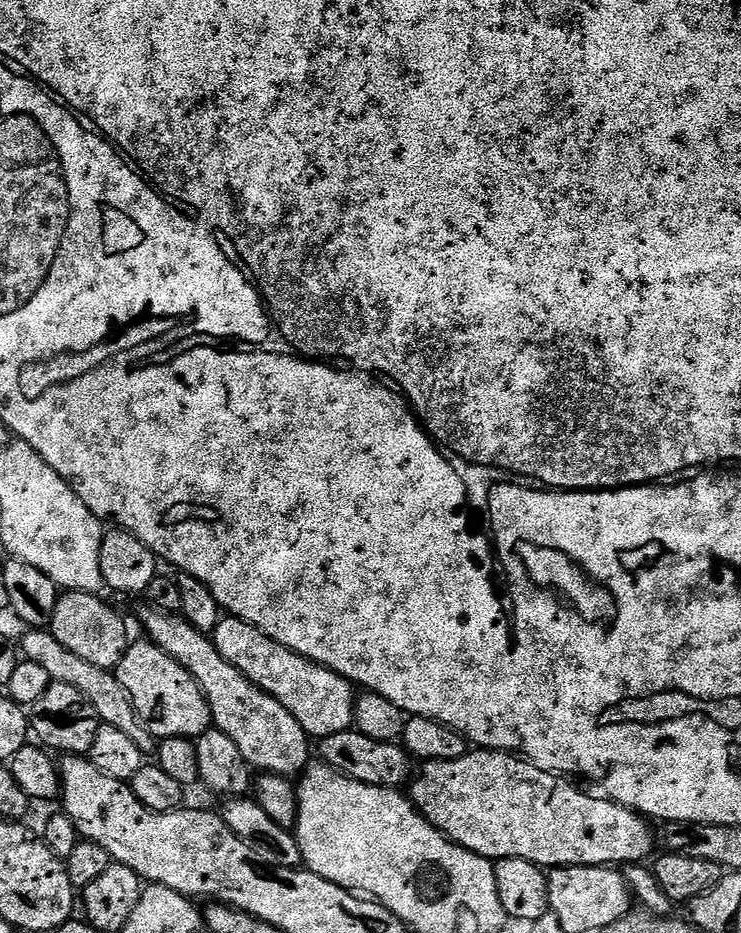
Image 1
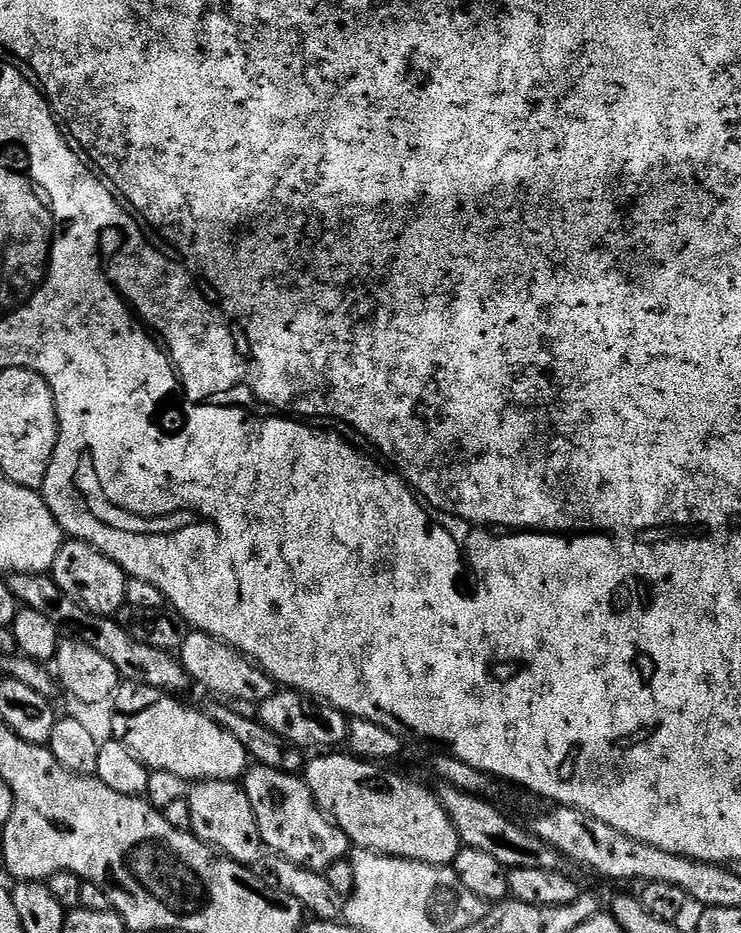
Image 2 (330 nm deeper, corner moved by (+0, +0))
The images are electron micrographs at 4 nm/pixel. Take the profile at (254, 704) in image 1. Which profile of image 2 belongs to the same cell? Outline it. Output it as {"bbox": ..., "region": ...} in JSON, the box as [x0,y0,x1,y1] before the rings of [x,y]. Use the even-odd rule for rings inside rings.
{"bbox":[242,763,349,874],"region":[[[253,763],[242,777],[242,787],[246,798],[250,798],[265,849],[306,870],[321,874],[327,873],[334,862],[349,855],[348,835],[337,828],[316,804],[307,780],[291,772],[279,772],[270,766]]]}

